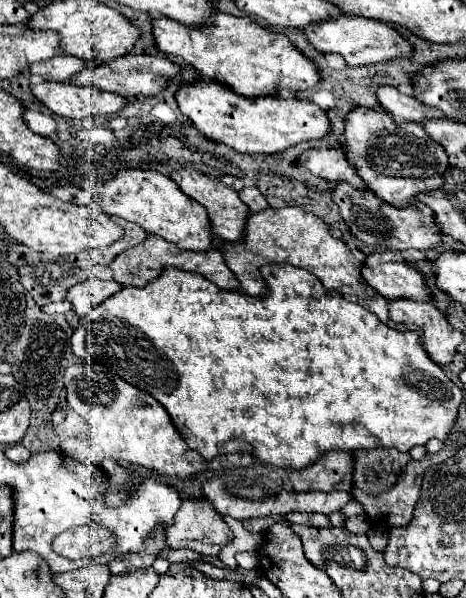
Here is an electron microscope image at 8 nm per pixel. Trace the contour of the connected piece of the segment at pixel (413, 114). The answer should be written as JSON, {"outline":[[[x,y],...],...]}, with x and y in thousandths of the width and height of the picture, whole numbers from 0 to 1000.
{"outline":[[[822,142],[809,149],[809,169],[813,176],[843,192],[843,202],[891,202],[903,206],[912,196],[912,176],[899,172],[891,162],[861,156],[848,145]]]}

